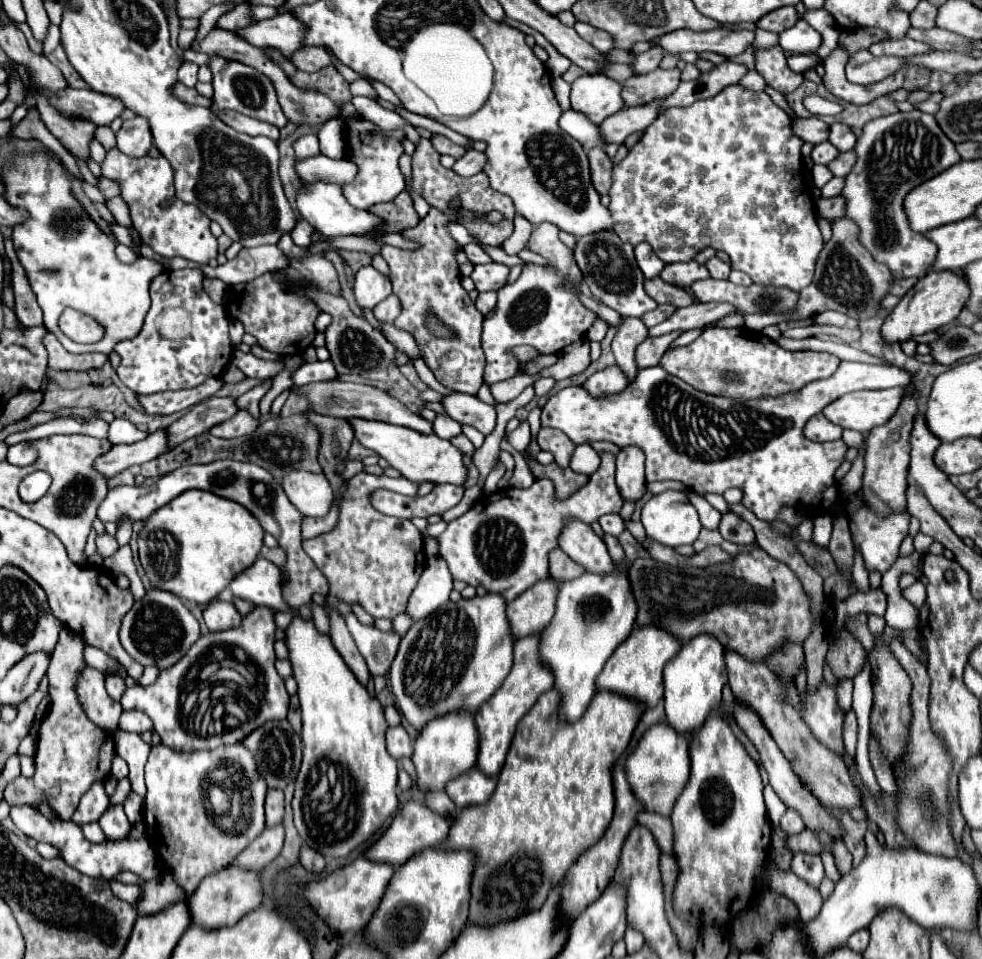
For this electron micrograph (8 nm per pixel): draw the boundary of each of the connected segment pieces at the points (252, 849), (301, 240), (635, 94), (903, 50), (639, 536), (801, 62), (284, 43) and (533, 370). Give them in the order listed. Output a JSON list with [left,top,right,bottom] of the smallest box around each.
[[234,825,284,869],[292,219,314,247],[622,69,678,107],[870,39,932,57],[624,520,646,544],[787,53,822,73],[236,13,304,60],[524,354,558,375]]

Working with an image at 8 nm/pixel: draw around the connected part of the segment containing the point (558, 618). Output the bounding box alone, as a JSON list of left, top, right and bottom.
[540,561,638,721]

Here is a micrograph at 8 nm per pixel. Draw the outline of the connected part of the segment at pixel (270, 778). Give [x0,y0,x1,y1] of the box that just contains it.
[242,721,302,791]

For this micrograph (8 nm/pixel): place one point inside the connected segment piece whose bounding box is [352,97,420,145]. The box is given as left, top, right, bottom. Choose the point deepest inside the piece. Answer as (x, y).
(366, 107)

